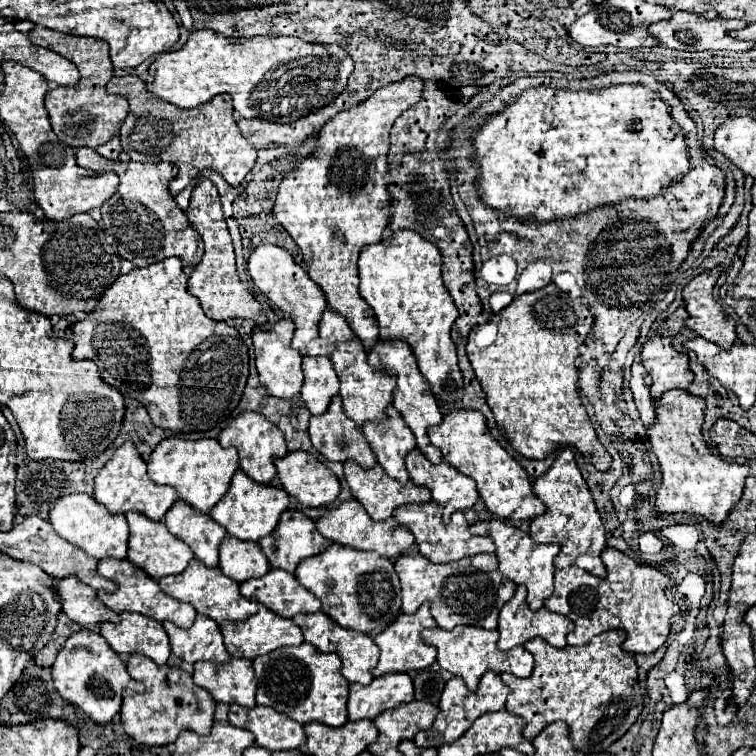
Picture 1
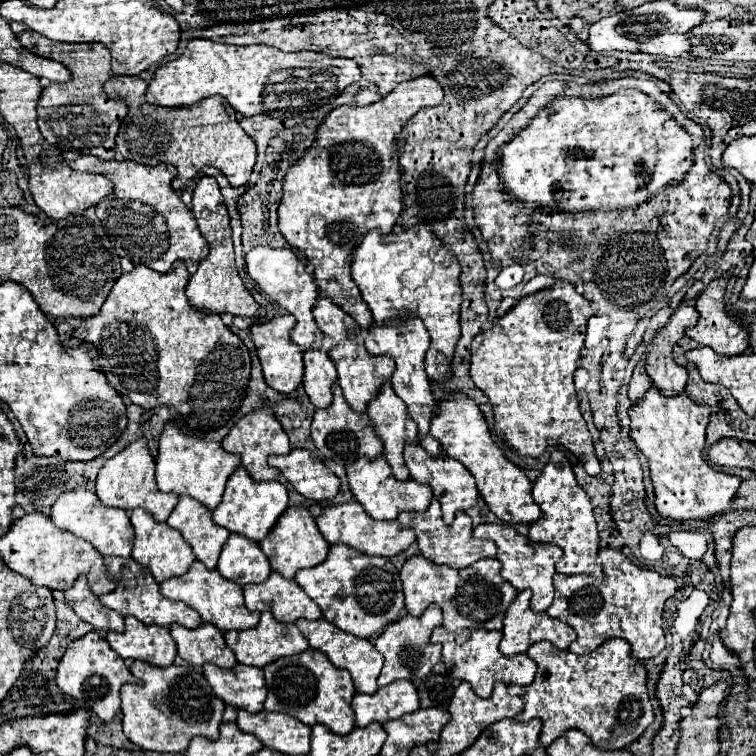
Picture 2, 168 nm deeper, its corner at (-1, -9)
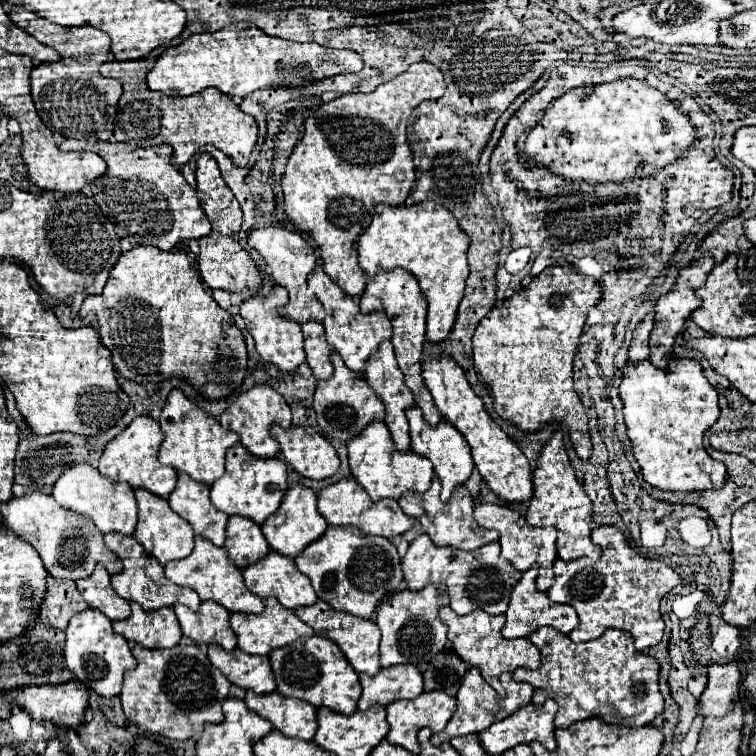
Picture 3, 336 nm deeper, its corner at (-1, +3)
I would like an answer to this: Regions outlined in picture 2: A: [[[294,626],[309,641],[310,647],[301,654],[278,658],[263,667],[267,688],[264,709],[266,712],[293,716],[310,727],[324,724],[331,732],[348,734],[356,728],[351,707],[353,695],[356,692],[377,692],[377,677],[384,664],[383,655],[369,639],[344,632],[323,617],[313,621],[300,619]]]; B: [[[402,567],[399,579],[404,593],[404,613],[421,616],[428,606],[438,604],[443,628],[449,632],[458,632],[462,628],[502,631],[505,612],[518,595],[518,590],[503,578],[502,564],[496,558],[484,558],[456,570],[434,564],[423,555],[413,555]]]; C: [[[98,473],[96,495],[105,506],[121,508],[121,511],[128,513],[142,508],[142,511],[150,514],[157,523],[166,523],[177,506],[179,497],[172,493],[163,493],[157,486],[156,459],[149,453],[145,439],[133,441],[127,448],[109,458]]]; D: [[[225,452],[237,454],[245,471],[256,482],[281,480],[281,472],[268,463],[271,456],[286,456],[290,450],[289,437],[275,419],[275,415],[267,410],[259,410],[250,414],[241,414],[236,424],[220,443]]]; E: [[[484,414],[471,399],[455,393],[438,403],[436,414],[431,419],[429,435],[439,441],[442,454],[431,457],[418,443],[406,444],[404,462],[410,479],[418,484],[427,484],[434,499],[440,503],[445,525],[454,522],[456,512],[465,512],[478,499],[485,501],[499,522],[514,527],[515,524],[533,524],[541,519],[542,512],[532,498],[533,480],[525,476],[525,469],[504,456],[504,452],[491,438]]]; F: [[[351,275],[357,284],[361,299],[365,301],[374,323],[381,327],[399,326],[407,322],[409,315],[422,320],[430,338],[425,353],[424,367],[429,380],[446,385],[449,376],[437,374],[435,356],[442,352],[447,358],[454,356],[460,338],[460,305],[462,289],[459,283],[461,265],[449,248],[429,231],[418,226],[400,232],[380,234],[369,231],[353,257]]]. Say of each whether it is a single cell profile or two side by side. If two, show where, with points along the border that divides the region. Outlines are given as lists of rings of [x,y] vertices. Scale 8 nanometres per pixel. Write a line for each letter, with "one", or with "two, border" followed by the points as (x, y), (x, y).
A: two, border (309, 647), (318, 649), (337, 667), (345, 669), (349, 673), (356, 691)
B: one
C: one
D: one
E: two, border (442, 453), (456, 459), (471, 474), (480, 498)
F: one

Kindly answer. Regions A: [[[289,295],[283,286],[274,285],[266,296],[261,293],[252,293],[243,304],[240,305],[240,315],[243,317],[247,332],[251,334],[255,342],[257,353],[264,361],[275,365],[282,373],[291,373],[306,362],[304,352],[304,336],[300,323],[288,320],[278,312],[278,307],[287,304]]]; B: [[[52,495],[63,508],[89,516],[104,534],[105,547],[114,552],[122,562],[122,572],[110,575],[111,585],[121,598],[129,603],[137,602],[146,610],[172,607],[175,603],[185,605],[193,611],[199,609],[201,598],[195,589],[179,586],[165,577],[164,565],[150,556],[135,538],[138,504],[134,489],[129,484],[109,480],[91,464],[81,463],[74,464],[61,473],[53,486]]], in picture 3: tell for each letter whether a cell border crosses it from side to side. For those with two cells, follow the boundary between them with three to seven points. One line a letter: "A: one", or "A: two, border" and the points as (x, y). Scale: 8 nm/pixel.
A: one
B: two, border (104, 534), (108, 531), (117, 531), (124, 535), (133, 535)

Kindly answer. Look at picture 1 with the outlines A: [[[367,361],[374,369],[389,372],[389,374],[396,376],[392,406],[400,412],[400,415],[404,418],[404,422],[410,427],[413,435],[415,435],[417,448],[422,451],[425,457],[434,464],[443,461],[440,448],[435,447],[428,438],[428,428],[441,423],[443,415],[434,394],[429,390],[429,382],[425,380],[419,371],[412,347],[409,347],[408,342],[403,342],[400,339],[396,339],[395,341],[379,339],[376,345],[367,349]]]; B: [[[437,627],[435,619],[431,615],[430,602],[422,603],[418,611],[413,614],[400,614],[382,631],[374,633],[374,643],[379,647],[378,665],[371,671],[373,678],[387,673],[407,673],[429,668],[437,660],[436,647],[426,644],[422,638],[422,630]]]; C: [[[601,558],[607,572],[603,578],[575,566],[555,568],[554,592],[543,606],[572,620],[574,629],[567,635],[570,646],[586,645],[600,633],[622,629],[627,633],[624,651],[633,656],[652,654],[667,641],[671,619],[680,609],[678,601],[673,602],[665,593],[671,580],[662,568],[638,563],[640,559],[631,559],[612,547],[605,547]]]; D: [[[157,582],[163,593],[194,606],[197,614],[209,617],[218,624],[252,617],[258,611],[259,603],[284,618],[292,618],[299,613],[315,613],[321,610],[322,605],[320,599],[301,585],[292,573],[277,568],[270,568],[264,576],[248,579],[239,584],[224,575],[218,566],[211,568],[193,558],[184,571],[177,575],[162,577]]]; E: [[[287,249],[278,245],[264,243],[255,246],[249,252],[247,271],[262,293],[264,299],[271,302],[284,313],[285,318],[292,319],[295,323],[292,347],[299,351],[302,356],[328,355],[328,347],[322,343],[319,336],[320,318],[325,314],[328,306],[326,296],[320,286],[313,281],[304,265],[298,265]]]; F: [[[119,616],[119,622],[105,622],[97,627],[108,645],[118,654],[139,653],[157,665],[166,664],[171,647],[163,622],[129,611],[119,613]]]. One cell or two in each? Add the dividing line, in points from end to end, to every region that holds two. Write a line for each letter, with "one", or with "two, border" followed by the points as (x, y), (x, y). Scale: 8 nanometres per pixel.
A: one
B: one
C: one
D: two, border (239, 584), (238, 589), (241, 594), (246, 597), (254, 597), (259, 602)
E: one
F: one

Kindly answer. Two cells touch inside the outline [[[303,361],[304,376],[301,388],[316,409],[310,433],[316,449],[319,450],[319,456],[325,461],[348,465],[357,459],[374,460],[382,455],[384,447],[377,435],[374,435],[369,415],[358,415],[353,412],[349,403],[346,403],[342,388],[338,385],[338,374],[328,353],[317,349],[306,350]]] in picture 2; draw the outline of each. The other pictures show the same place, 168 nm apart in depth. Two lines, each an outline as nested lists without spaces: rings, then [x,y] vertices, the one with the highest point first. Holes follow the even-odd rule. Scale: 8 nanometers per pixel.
[[[310,349],[304,351],[302,389],[315,409],[327,409],[332,402],[332,390],[338,385],[338,374],[328,353]]]
[[[339,385],[334,386],[332,393],[331,405],[327,409],[315,410],[310,427],[311,439],[319,450],[319,456],[325,461],[348,465],[357,459],[374,460],[382,455],[384,447],[377,435],[374,435],[369,415],[358,415],[357,412],[353,412],[349,403],[346,403]]]

